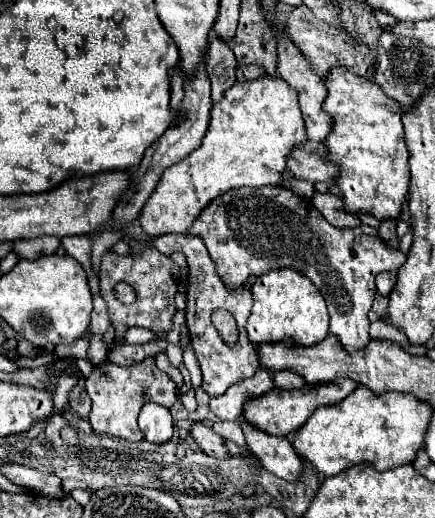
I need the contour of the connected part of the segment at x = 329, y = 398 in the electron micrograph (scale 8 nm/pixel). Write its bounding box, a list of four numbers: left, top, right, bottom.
[244,377,358,437]

